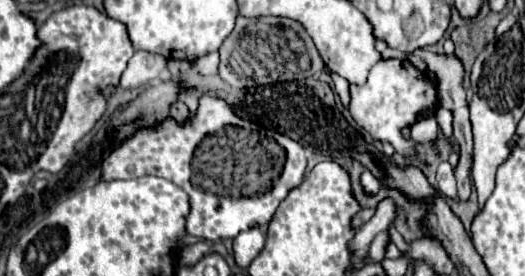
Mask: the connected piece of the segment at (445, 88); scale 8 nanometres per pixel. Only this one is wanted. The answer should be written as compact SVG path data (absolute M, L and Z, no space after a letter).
M417 49L414 55L423 58L429 66L431 72L435 72L439 84L437 84L437 94L439 94L439 102L441 107L448 108L453 112L453 136L461 146L461 158L459 158L459 166L455 168L455 178L457 178L457 190L459 190L459 200L467 200L471 194L471 182L469 182L469 172L471 172L471 164L473 164L473 136L471 136L471 122L469 122L469 108L465 102L465 88L463 88L463 64L455 54L431 54L424 49Z

